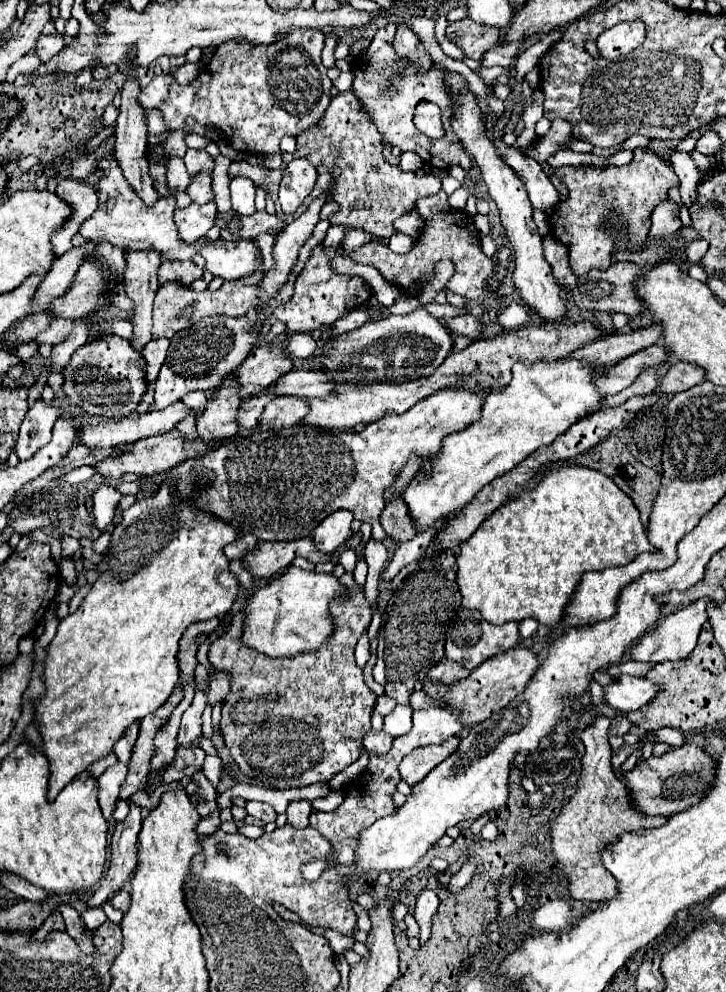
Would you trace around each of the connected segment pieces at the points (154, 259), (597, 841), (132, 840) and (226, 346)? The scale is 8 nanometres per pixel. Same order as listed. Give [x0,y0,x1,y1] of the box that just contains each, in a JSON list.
[[123,249,161,351],[551,715,669,901],[87,803,141,907],[151,221,329,411]]

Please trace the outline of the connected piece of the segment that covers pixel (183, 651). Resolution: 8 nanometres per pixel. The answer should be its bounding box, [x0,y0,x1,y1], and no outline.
[179,619,221,683]

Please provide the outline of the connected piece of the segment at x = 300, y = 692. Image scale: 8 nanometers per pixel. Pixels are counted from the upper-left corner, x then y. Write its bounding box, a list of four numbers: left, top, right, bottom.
[209,571,377,789]

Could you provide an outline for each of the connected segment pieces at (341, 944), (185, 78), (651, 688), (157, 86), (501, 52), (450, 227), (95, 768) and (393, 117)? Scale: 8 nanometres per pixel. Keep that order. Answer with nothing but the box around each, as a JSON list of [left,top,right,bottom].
[[313,929,355,955],[173,63,203,85],[605,675,659,711],[139,75,175,109],[481,41,523,67],[339,209,494,299],[89,753,119,777],[351,23,471,169]]

